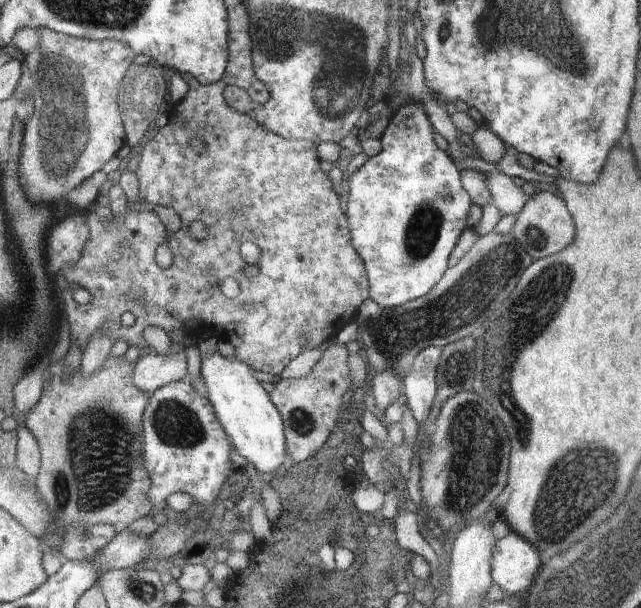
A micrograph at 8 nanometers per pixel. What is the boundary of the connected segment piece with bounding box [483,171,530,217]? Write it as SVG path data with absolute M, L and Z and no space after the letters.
M483 172L490 186L491 202L502 216L517 216L530 198L521 188L521 182L501 172Z

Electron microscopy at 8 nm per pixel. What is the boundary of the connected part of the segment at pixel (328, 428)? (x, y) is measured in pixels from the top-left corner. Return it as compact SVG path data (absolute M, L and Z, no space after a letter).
M333 343L323 352L308 375L282 379L271 385L270 400L274 402L283 420L286 452L295 463L314 456L335 429L341 412L342 396L352 388L348 357L344 345Z

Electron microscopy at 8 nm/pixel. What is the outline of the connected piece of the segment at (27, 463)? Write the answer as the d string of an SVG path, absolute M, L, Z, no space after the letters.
M22 425L19 430L19 450L17 461L25 473L28 473L35 480L41 475L43 465L43 454L39 438L30 430L30 427Z

